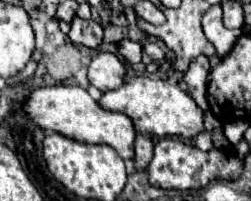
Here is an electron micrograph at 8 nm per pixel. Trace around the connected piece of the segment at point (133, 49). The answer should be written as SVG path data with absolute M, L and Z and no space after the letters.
M124 39L124 41L120 43L120 53L124 55L124 59L126 59L130 65L140 63L140 59L142 59L142 47L140 47L138 43L130 41L130 39Z

